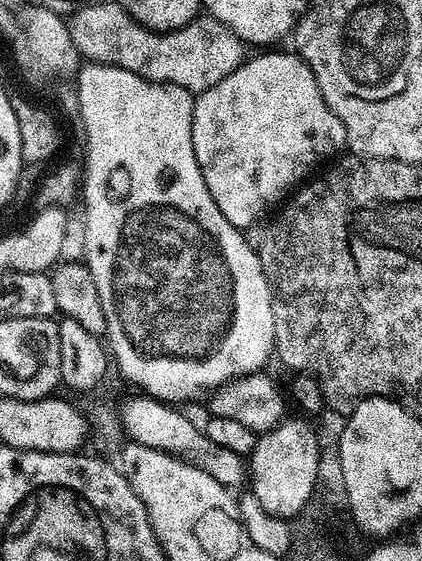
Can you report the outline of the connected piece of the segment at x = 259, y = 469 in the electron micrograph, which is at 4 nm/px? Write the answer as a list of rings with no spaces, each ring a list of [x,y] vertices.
[[[285,419],[281,421],[279,425],[275,425],[270,432],[259,434],[254,451],[250,454],[246,461],[246,473],[250,478],[250,485],[252,481],[252,490],[250,490],[251,496],[264,508],[264,510],[266,510],[267,513],[274,515],[275,517],[282,517],[285,519],[296,517],[302,507],[305,506],[307,499],[310,498],[311,492],[314,491],[314,481],[315,476],[318,475],[318,465],[321,451],[319,447],[319,439],[317,437],[317,430],[314,428],[313,422],[308,419],[300,420],[304,421],[291,421],[291,419]]]

